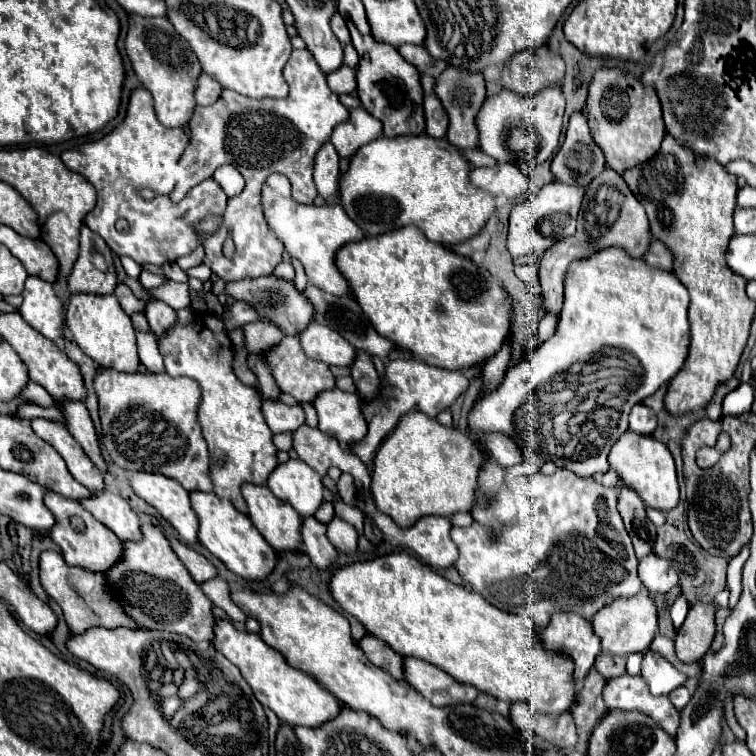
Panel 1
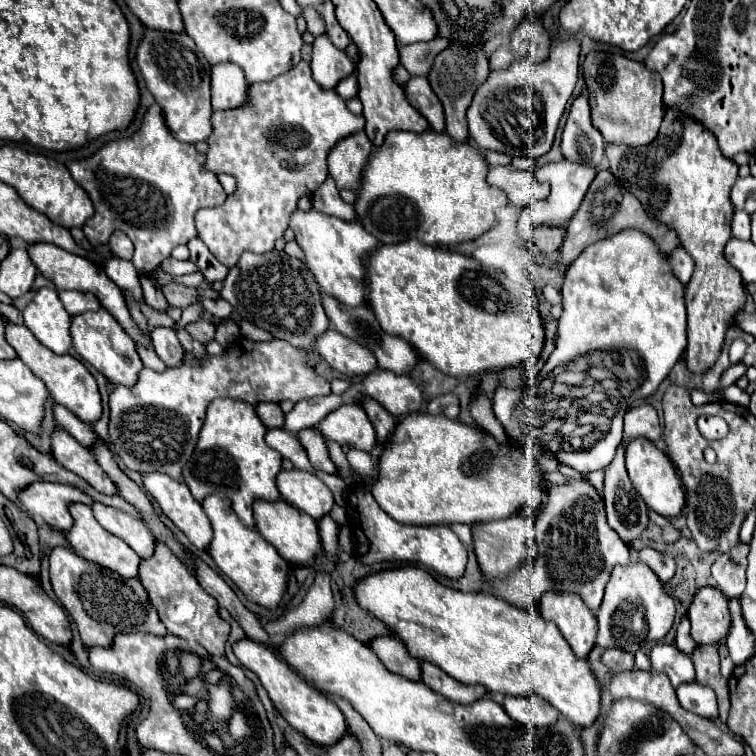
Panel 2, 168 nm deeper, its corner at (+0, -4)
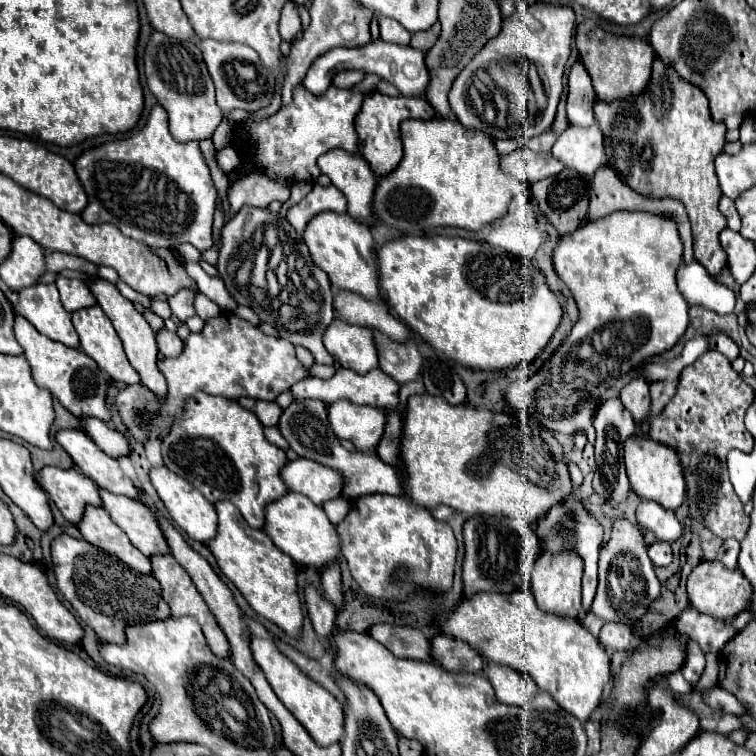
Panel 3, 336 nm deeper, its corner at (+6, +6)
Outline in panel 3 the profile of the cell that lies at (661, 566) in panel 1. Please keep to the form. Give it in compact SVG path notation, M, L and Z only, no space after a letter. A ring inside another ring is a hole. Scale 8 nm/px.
M654 542L648 546L648 556L654 566L668 566L672 562L672 546L668 542Z

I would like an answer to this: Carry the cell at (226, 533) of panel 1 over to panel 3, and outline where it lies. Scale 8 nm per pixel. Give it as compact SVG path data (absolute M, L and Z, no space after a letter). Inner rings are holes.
M216 502L218 512L218 534L208 542L222 574L242 592L250 608L276 624L292 638L302 636L302 604L298 596L298 566L294 560L278 550L264 530L250 528L242 518L240 510L232 502Z

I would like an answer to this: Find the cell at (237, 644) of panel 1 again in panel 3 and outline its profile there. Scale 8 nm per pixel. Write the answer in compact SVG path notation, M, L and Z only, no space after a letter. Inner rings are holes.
M252 638L250 650L252 650L256 664L266 674L276 696L296 716L296 720L306 728L306 732L314 738L314 742L320 746L330 746L334 742L340 742L340 734L342 734L342 706L340 706L340 702L326 688L322 688L318 682L308 678L286 654L282 654L278 650L276 644L272 644L270 638Z

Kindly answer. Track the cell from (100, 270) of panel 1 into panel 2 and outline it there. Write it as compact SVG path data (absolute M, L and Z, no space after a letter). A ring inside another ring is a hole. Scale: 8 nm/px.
M62 290L58 292L64 308L68 310L70 316L82 314L86 310L98 310L102 304L96 300L96 296L92 292L70 292L70 290Z

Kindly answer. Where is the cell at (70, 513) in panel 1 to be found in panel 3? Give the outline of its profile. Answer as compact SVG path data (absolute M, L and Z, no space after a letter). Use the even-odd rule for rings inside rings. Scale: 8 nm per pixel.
M88 506L78 528L86 542L116 554L124 564L132 566L132 570L140 574L152 574L150 558L144 556L136 546L132 546L128 536L112 522L112 518L104 508Z

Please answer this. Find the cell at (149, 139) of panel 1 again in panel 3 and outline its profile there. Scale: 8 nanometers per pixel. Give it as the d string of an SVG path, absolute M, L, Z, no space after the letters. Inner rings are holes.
M156 104L148 116L146 126L130 138L114 140L102 144L100 148L92 148L84 152L76 160L76 174L88 194L88 206L82 212L84 222L88 224L114 224L122 234L134 238L136 242L144 242L150 248L168 248L174 250L180 244L192 244L200 252L212 246L212 214L216 188L210 178L210 170L204 162L198 142L180 144L172 138L168 130L168 114Z

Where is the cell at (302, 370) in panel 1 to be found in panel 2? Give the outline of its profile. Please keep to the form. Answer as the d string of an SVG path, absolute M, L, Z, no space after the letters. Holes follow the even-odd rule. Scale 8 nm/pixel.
M238 338L226 356L208 356L202 370L186 364L166 368L164 372L142 368L132 388L116 384L110 392L108 430L112 448L130 470L140 474L162 472L182 482L182 470L196 450L206 406L214 398L240 398L256 406L264 400L300 402L328 396L330 382L322 378L306 358L306 350L294 348L286 340L248 342Z

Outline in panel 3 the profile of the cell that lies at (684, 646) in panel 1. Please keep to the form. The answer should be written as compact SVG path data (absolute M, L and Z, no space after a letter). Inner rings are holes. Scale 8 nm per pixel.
M702 560L688 576L688 596L690 596L690 604L698 612L720 620L728 620L748 610L752 600L752 586L744 578L740 568L728 568L720 560Z

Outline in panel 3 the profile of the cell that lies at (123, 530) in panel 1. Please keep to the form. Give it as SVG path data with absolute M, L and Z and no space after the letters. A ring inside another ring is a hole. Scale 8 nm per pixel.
M100 490L100 496L104 502L104 510L126 532L130 542L138 550L142 550L144 556L170 554L166 536L154 512L148 506L144 506L142 502L132 502L124 496L116 496L106 490Z

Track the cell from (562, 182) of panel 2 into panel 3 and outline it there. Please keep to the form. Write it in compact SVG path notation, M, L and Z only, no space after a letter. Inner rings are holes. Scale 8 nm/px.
M596 122L588 128L570 124L554 142L550 154L586 178L592 178L598 168L606 166L604 138Z

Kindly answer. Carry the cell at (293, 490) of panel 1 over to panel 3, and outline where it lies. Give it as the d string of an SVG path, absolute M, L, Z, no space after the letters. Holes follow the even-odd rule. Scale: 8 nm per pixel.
M296 458L288 462L282 468L282 478L292 492L302 492L316 504L324 504L342 496L344 488L344 478L338 470L308 458Z

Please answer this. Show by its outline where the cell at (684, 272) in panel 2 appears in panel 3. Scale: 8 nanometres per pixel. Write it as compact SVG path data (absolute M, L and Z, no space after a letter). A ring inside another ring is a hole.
M696 260L692 264L682 264L678 270L678 286L684 294L684 298L688 300L690 306L704 306L708 310L714 310L718 314L732 314L734 308L734 292L730 288L726 288L720 282L714 282L712 276L704 270L704 266L700 266Z

